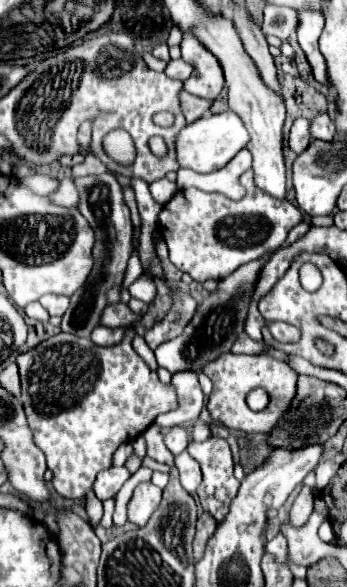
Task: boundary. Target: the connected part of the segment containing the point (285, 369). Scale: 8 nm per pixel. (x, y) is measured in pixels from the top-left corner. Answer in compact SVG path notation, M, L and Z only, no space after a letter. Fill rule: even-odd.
M224 354L208 362L204 366L204 374L214 384L206 406L212 420L222 422L226 426L236 426L236 430L246 430L248 434L254 434L254 432L268 434L278 424L280 416L288 412L288 404L292 404L296 394L298 374L284 362L266 354L256 354L256 356ZM254 388L264 388L270 396L270 402L262 412L252 412L246 404L246 394L252 392Z

